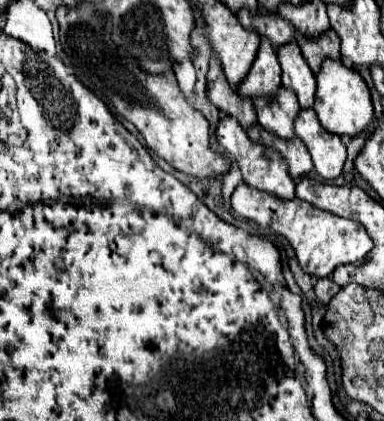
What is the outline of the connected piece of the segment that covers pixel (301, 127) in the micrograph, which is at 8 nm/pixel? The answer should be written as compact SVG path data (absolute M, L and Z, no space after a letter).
M313 108L301 110L295 124L295 134L307 146L315 172L323 180L335 180L343 172L345 164L345 146L339 136L325 132L317 120Z

